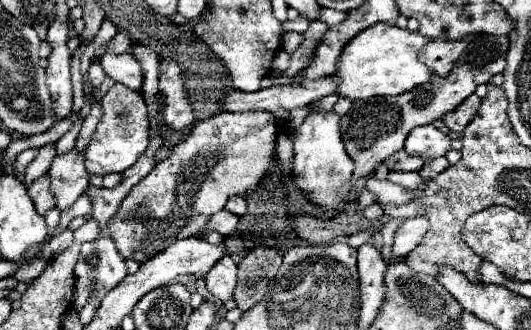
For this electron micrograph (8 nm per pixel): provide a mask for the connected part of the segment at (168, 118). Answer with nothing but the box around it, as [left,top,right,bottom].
[159,57,195,131]

